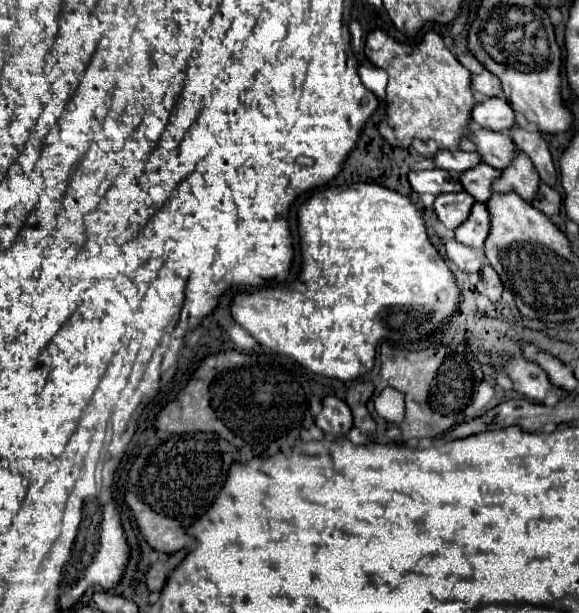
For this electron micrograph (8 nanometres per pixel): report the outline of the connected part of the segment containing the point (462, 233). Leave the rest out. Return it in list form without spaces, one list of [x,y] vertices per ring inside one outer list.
[[[474,203],[470,217],[460,227],[456,227],[454,235],[456,235],[456,241],[460,241],[462,245],[482,247],[488,231],[490,231],[490,217],[488,217],[486,205]]]

